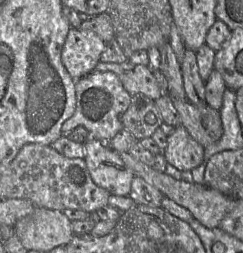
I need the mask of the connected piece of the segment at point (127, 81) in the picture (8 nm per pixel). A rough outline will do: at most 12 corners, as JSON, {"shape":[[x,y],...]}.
{"shape":[[100,61],[95,71],[116,74],[131,95],[164,94],[148,66]]}

